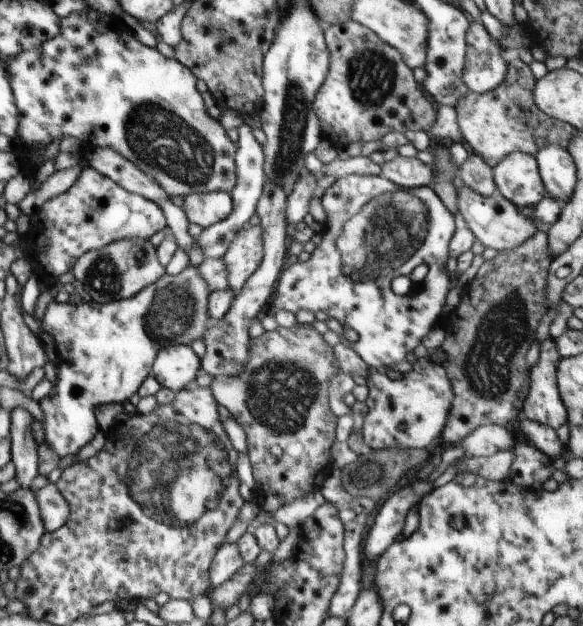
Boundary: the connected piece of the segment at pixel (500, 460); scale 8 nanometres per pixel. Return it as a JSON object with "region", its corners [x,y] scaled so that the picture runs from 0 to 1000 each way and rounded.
{"region":[[[880,717],[866,722],[847,724],[832,730],[803,730],[798,728],[791,736],[789,754],[813,754],[844,768],[861,768],[871,765],[875,748],[880,738]]]}

